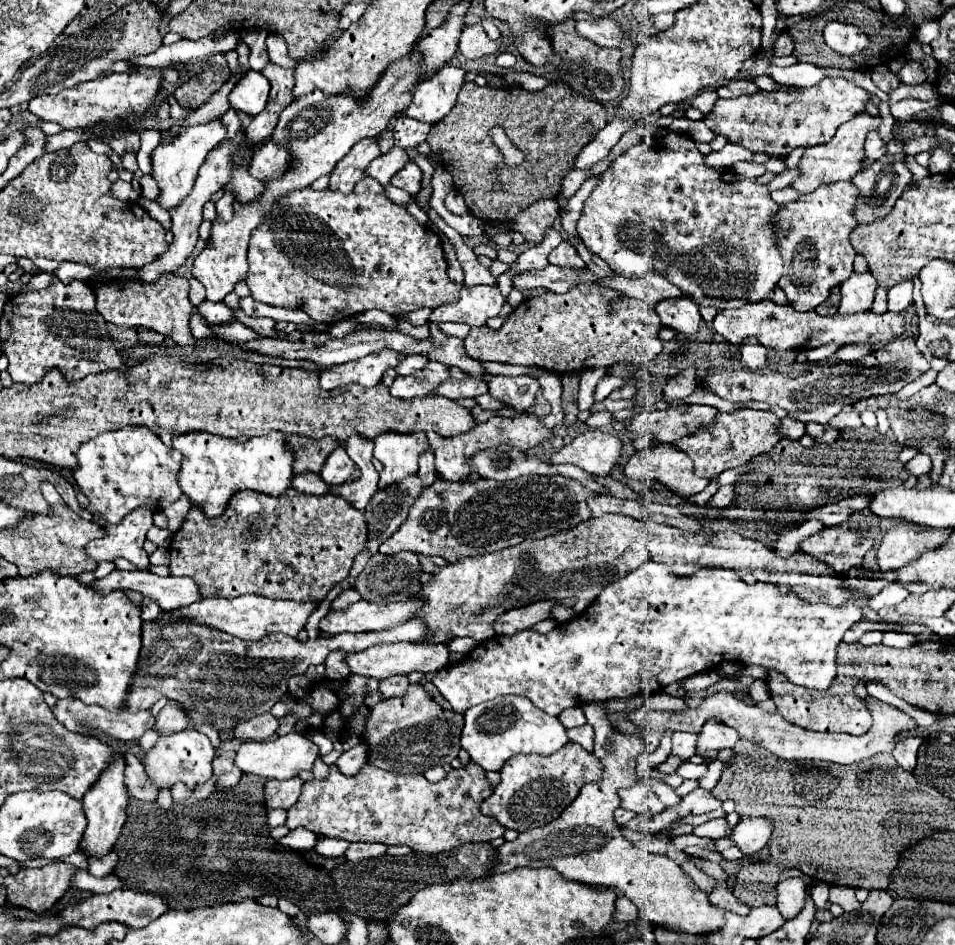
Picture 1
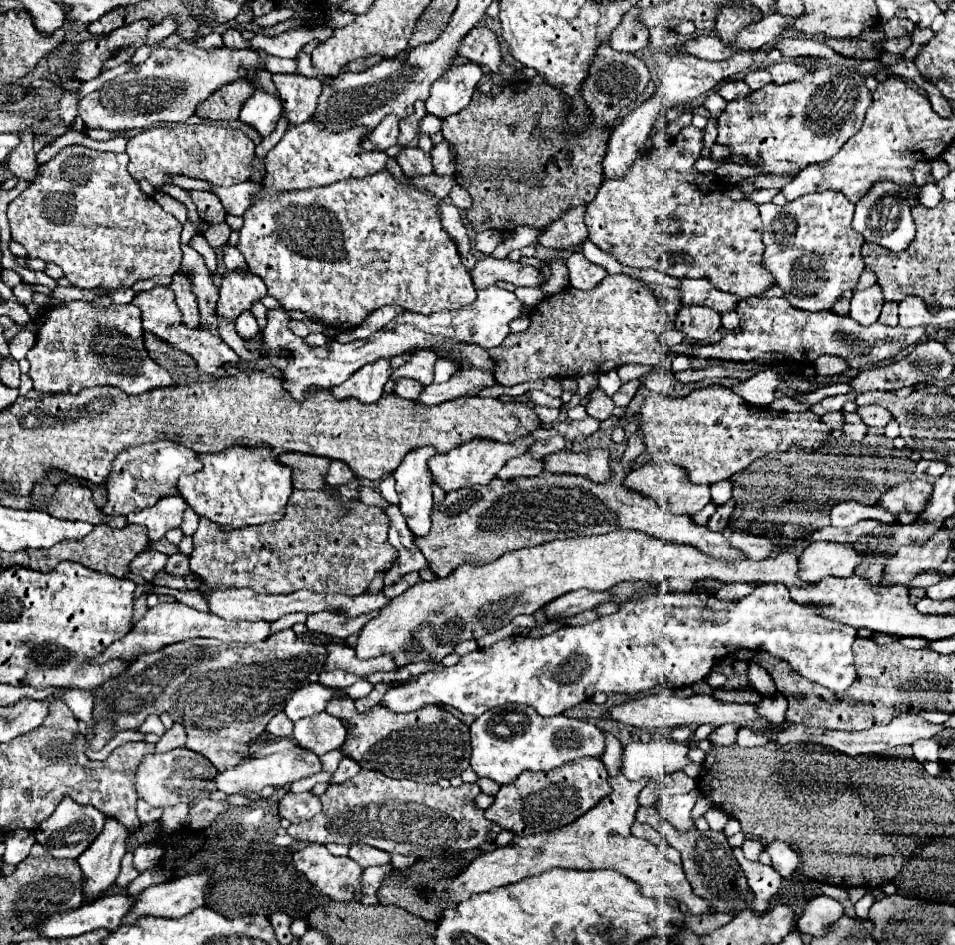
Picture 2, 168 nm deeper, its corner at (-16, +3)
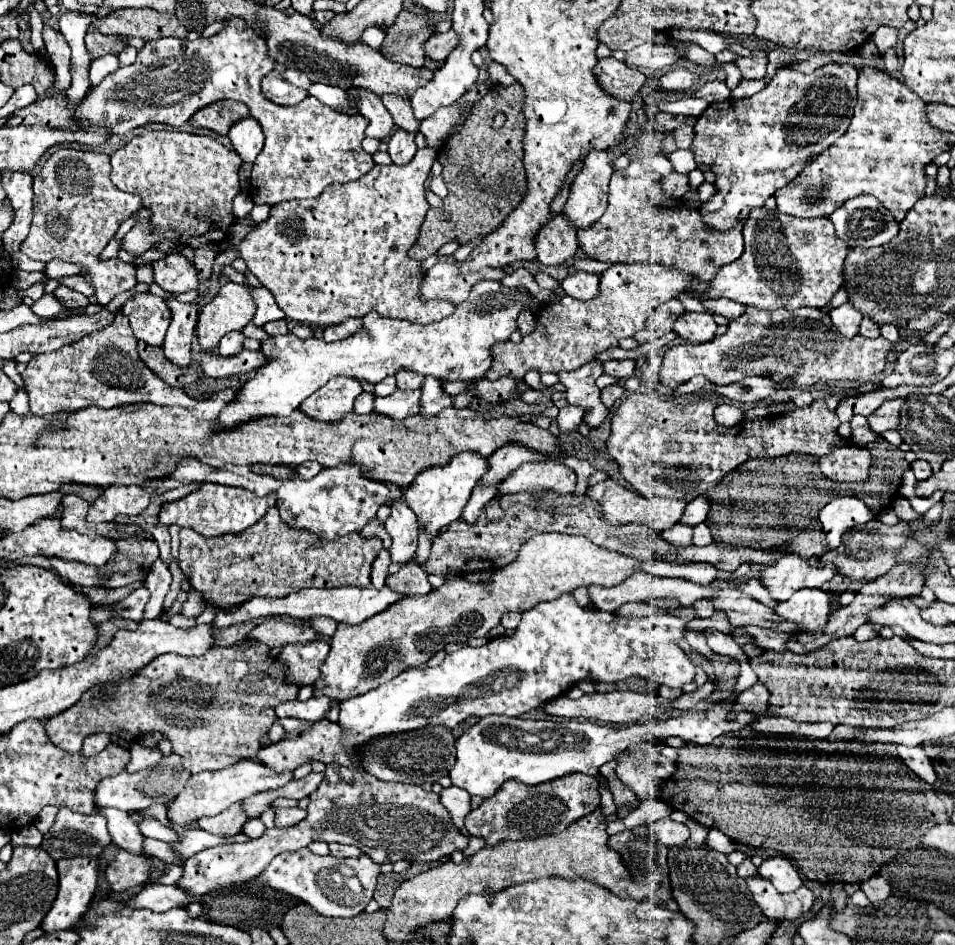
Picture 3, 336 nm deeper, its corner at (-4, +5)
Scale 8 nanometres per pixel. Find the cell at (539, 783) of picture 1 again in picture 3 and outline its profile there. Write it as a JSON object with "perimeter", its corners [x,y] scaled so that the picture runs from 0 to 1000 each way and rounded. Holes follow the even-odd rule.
{"perimeter":[[[599,819],[599,823],[586,823],[586,828],[572,828],[570,832],[545,832],[542,828],[530,828],[528,836],[507,847],[488,863],[488,880],[492,885],[507,887],[509,895],[521,895],[528,889],[568,887],[586,883],[603,868],[620,861],[626,853],[626,825],[612,823],[612,819]]]}

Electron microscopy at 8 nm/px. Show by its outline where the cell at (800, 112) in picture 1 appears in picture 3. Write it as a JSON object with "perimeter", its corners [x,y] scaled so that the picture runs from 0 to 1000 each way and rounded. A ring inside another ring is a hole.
{"perimeter":[[[877,66],[861,70],[850,78],[817,72],[794,99],[779,106],[766,104],[760,108],[743,110],[739,119],[729,127],[729,144],[723,154],[729,174],[741,176],[750,184],[750,205],[743,210],[743,214],[733,216],[737,239],[748,246],[762,246],[771,239],[771,235],[781,235],[783,226],[790,220],[798,220],[800,214],[813,205],[813,201],[827,195],[838,184],[846,169],[854,167],[875,146],[880,146],[890,133],[892,116],[896,110],[896,83],[898,76],[894,70]]]}

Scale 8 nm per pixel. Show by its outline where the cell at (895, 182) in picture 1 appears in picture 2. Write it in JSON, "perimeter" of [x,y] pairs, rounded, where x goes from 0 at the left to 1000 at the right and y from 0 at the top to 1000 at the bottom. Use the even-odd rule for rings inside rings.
{"perimeter":[[[921,190],[917,195],[913,195],[911,203],[896,216],[896,226],[894,226],[894,241],[909,254],[909,256],[917,256],[930,265],[942,267],[947,262],[951,262],[951,258],[957,252],[957,235],[953,229],[953,218],[951,218],[951,207],[961,207],[963,197],[940,197],[934,190]]]}

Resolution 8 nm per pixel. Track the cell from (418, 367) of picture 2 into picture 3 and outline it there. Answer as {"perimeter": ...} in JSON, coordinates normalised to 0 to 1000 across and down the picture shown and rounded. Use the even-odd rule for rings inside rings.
{"perimeter":[[[421,392],[419,396],[415,396],[415,402],[417,402],[419,413],[438,413],[438,411],[442,411],[444,398],[431,396],[431,392]]]}

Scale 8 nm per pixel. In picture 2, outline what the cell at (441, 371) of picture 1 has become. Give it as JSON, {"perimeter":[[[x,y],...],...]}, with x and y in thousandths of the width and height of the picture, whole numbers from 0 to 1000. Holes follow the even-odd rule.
{"perimeter":[[[417,400],[413,415],[415,415],[417,419],[425,421],[425,423],[434,423],[434,421],[440,419],[440,415],[442,415],[444,411],[446,411],[446,408],[440,406],[438,402],[431,402],[431,400]]]}

